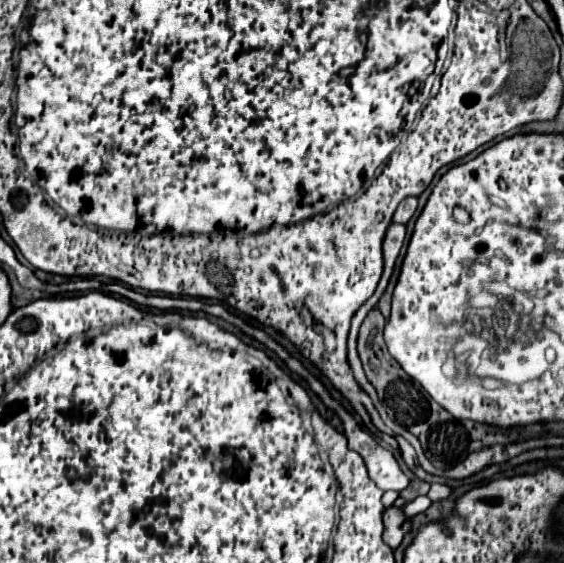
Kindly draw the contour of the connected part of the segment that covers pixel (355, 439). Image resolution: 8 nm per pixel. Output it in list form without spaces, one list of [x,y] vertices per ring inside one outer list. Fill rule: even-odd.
[[[335,403],[335,411],[343,419],[349,447],[353,447],[353,451],[357,451],[365,459],[369,477],[377,483],[377,487],[383,491],[403,491],[409,485],[409,477],[403,473],[393,453],[383,449],[371,433],[363,431],[353,419],[353,415],[343,409],[341,403]]]

